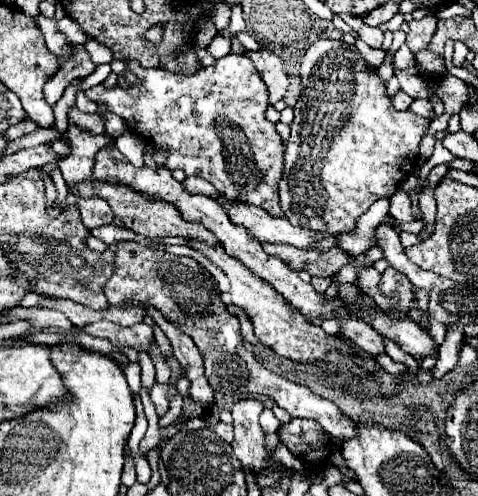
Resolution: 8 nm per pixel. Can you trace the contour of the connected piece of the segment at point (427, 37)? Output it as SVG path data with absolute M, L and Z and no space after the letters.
M427 14L421 20L411 20L409 22L409 34L407 34L407 46L409 50L415 54L419 50L425 50L435 34L435 26L437 26L437 16L435 14Z

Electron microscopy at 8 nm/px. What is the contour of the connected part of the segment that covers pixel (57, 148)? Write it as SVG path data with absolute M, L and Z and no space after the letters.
M61 134L59 138L55 138L55 140L51 140L51 142L45 142L45 146L47 146L51 152L55 152L57 156L61 156L61 158L65 158L65 156L71 154L71 144L67 142L67 134Z

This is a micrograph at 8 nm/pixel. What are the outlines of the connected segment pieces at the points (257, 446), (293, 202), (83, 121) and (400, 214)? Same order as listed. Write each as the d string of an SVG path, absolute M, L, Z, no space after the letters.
M253 398L237 400L231 412L235 420L235 440L231 442L233 452L239 458L239 462L257 476L259 470L269 468L265 460L271 456L263 446L265 432L259 426L259 414L263 412L263 404Z
M315 40L299 60L299 76L303 90L295 104L291 136L285 142L285 168L279 182L281 206L285 216L295 216L293 222L299 226L309 222L309 228L333 236L355 232L357 218L373 202L391 196L413 172L413 158L415 154L419 156L419 142L427 130L427 120L413 112L395 110L377 70L365 62L359 50L349 48L337 54L337 40Z
M77 106L69 108L67 112L69 120L79 128L79 130L85 130L89 134L105 134L105 126L103 126L103 120L99 118L99 114L85 114L81 112Z
M401 188L389 198L391 202L391 208L389 208L389 214L397 220L397 222L411 222L413 220L413 214L411 214L411 200L409 200L409 194L403 192Z

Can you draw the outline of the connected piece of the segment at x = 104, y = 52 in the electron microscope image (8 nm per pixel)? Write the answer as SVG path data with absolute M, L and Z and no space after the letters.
M89 40L87 44L83 44L85 50L89 52L91 56L91 62L95 66L101 66L101 64L111 64L113 62L113 52L109 52L109 48L105 48L103 44L95 42L95 40Z

